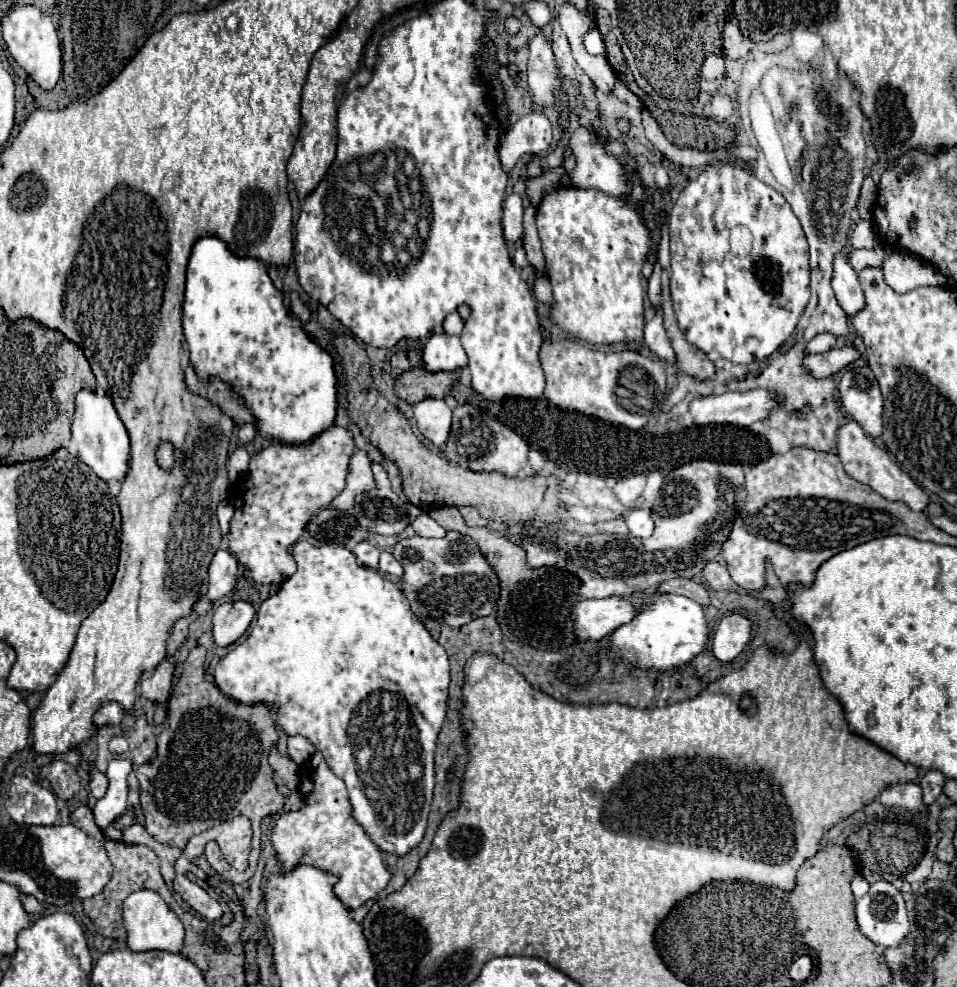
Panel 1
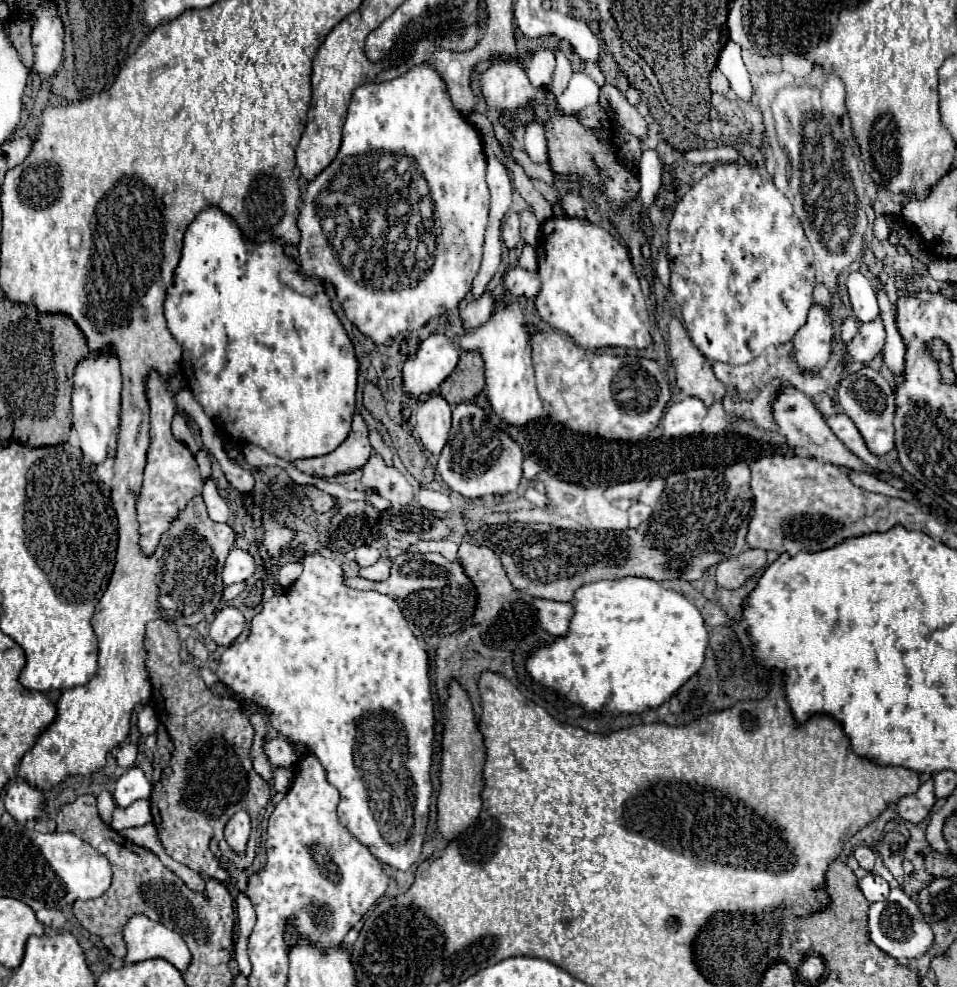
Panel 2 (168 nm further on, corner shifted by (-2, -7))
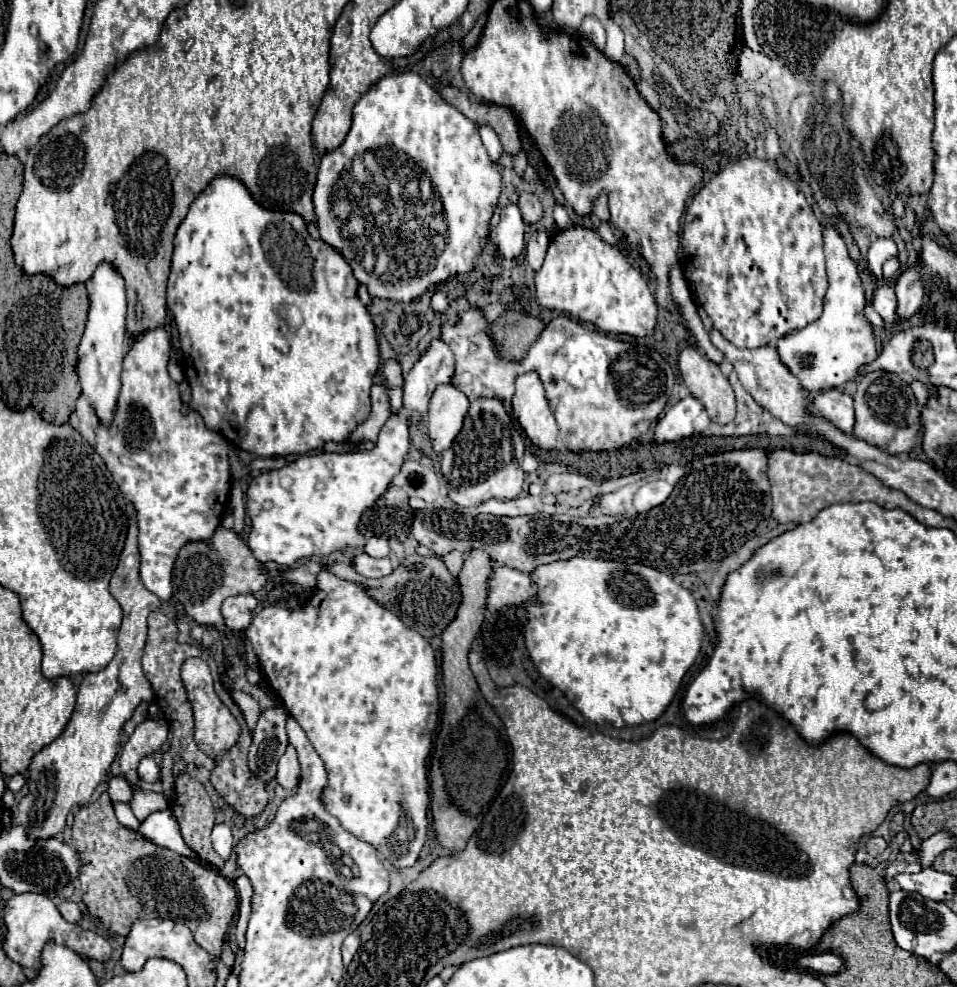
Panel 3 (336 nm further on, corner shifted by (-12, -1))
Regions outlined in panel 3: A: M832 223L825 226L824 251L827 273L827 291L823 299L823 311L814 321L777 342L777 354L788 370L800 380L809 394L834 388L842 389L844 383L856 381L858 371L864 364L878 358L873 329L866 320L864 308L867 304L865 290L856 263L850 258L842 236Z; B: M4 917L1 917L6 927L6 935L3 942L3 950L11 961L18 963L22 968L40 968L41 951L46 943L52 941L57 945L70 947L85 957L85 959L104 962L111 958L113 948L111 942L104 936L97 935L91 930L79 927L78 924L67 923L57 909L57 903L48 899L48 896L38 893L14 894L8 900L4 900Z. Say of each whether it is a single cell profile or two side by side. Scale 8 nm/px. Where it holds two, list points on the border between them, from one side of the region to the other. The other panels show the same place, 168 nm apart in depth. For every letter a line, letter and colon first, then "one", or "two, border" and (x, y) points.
A: one
B: one

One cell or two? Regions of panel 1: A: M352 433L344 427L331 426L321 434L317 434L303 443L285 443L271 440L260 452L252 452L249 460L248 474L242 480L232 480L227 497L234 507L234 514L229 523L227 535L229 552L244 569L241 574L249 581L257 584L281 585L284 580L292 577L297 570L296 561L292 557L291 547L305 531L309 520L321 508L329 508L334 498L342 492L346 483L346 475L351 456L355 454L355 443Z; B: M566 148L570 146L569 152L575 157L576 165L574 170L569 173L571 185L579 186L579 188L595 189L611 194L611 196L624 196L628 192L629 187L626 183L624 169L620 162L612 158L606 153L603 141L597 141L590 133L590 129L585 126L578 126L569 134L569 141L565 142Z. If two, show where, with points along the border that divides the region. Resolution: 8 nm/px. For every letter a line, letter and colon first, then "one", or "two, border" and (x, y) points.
A: one
B: one

